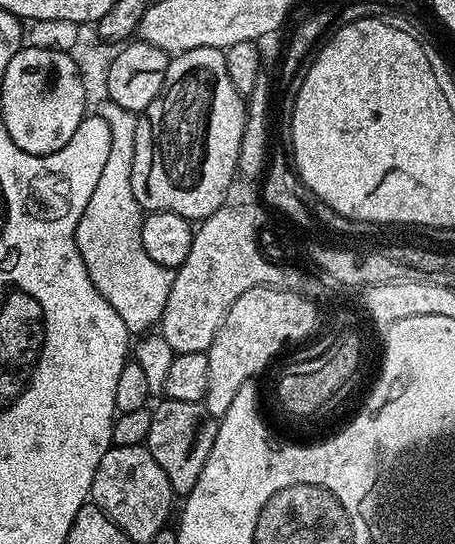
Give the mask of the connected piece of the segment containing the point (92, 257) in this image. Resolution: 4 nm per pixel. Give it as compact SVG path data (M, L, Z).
M111 100L104 102L97 113L105 119L105 123L109 123L109 160L105 163L105 171L101 171L101 179L97 179L97 187L93 187L93 195L77 223L75 242L89 271L89 279L97 287L99 294L117 311L129 333L141 335L152 330L163 317L175 272L149 259L141 243L145 213L133 195L131 182L135 144L141 136L140 118L125 111L125 107L117 107L117 103Z

